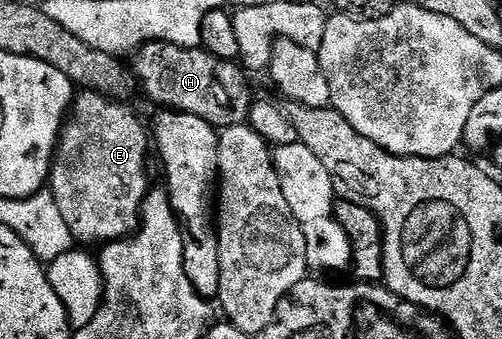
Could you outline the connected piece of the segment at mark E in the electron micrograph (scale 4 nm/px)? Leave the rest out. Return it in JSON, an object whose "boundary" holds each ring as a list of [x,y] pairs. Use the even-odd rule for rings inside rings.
{"boundary":[[[82,90],[74,97],[74,102],[70,106],[69,113],[63,123],[61,133],[58,137],[58,146],[54,154],[54,162],[50,166],[50,178],[48,181],[48,191],[56,198],[56,206],[60,206],[60,215],[64,222],[68,222],[68,230],[72,230],[75,241],[86,244],[101,246],[112,240],[125,240],[127,236],[138,231],[140,217],[142,214],[142,204],[146,201],[146,193],[152,187],[150,176],[146,173],[146,140],[148,144],[148,128],[142,125],[142,120],[130,109],[129,103],[120,100],[111,100],[108,96],[101,96],[98,92]]]}

